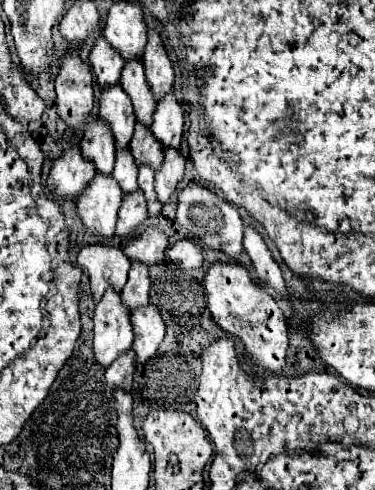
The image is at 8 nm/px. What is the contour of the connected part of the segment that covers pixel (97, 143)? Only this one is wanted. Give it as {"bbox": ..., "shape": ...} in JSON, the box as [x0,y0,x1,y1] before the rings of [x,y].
{"bbox":[80,119,116,175],"shape":[[[98,119],[94,123],[88,123],[84,137],[80,141],[82,157],[94,163],[96,173],[112,175],[114,171],[114,157],[116,157],[116,145],[110,129]]]}

